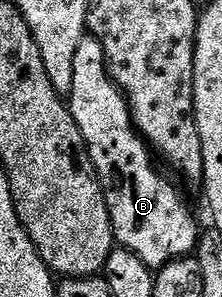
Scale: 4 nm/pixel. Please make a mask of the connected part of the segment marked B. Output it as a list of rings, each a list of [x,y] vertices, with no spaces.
[[[86,35],[75,51],[75,79],[67,104],[85,140],[88,164],[105,193],[116,244],[133,252],[152,271],[190,256],[197,247],[197,221],[180,191],[153,166],[154,154],[137,132],[124,93],[109,76],[105,48],[92,35]]]

